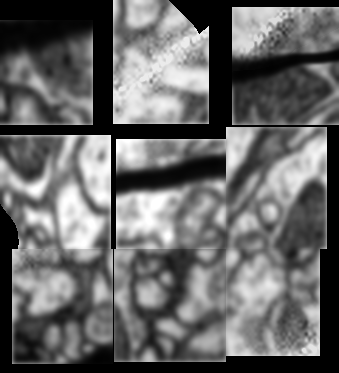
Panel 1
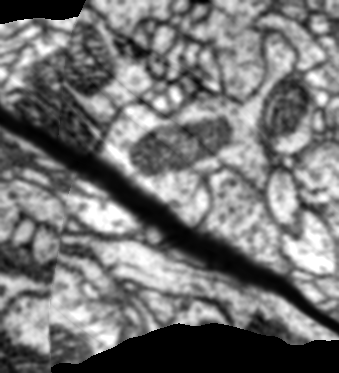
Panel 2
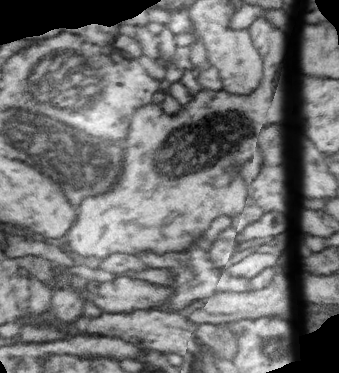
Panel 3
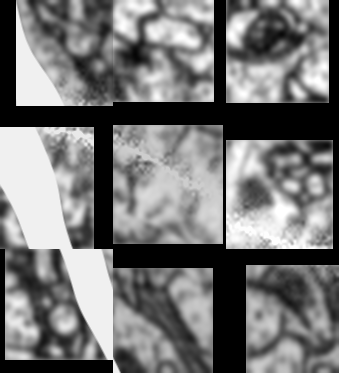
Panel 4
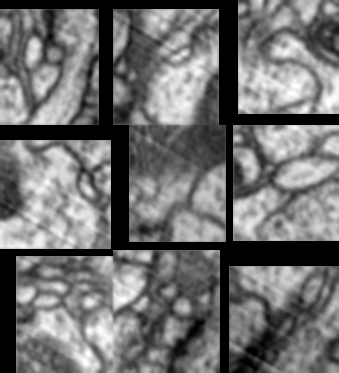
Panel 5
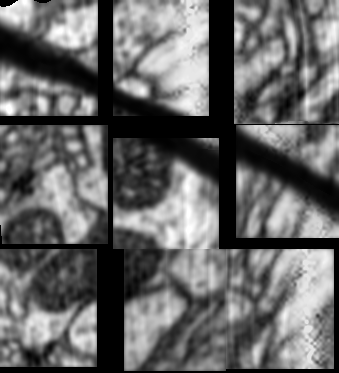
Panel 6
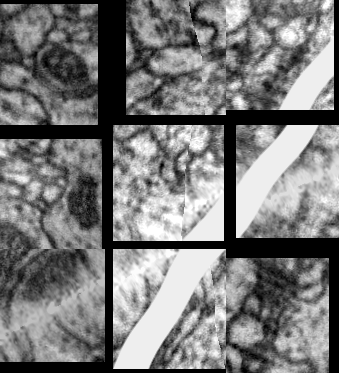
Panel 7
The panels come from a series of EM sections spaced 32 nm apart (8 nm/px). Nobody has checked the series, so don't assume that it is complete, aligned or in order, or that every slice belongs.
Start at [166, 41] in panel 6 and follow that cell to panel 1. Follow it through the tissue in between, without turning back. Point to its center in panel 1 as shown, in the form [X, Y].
[49, 290]

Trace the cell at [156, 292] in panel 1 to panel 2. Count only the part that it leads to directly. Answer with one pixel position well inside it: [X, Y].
[45, 247]

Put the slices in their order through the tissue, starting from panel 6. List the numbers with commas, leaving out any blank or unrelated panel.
6, 3, 2, 5, 7, 4, 1

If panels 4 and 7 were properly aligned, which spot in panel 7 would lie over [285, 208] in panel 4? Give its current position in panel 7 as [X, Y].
[59, 213]

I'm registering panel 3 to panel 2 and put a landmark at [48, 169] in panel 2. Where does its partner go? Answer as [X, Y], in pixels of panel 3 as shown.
[51, 236]

